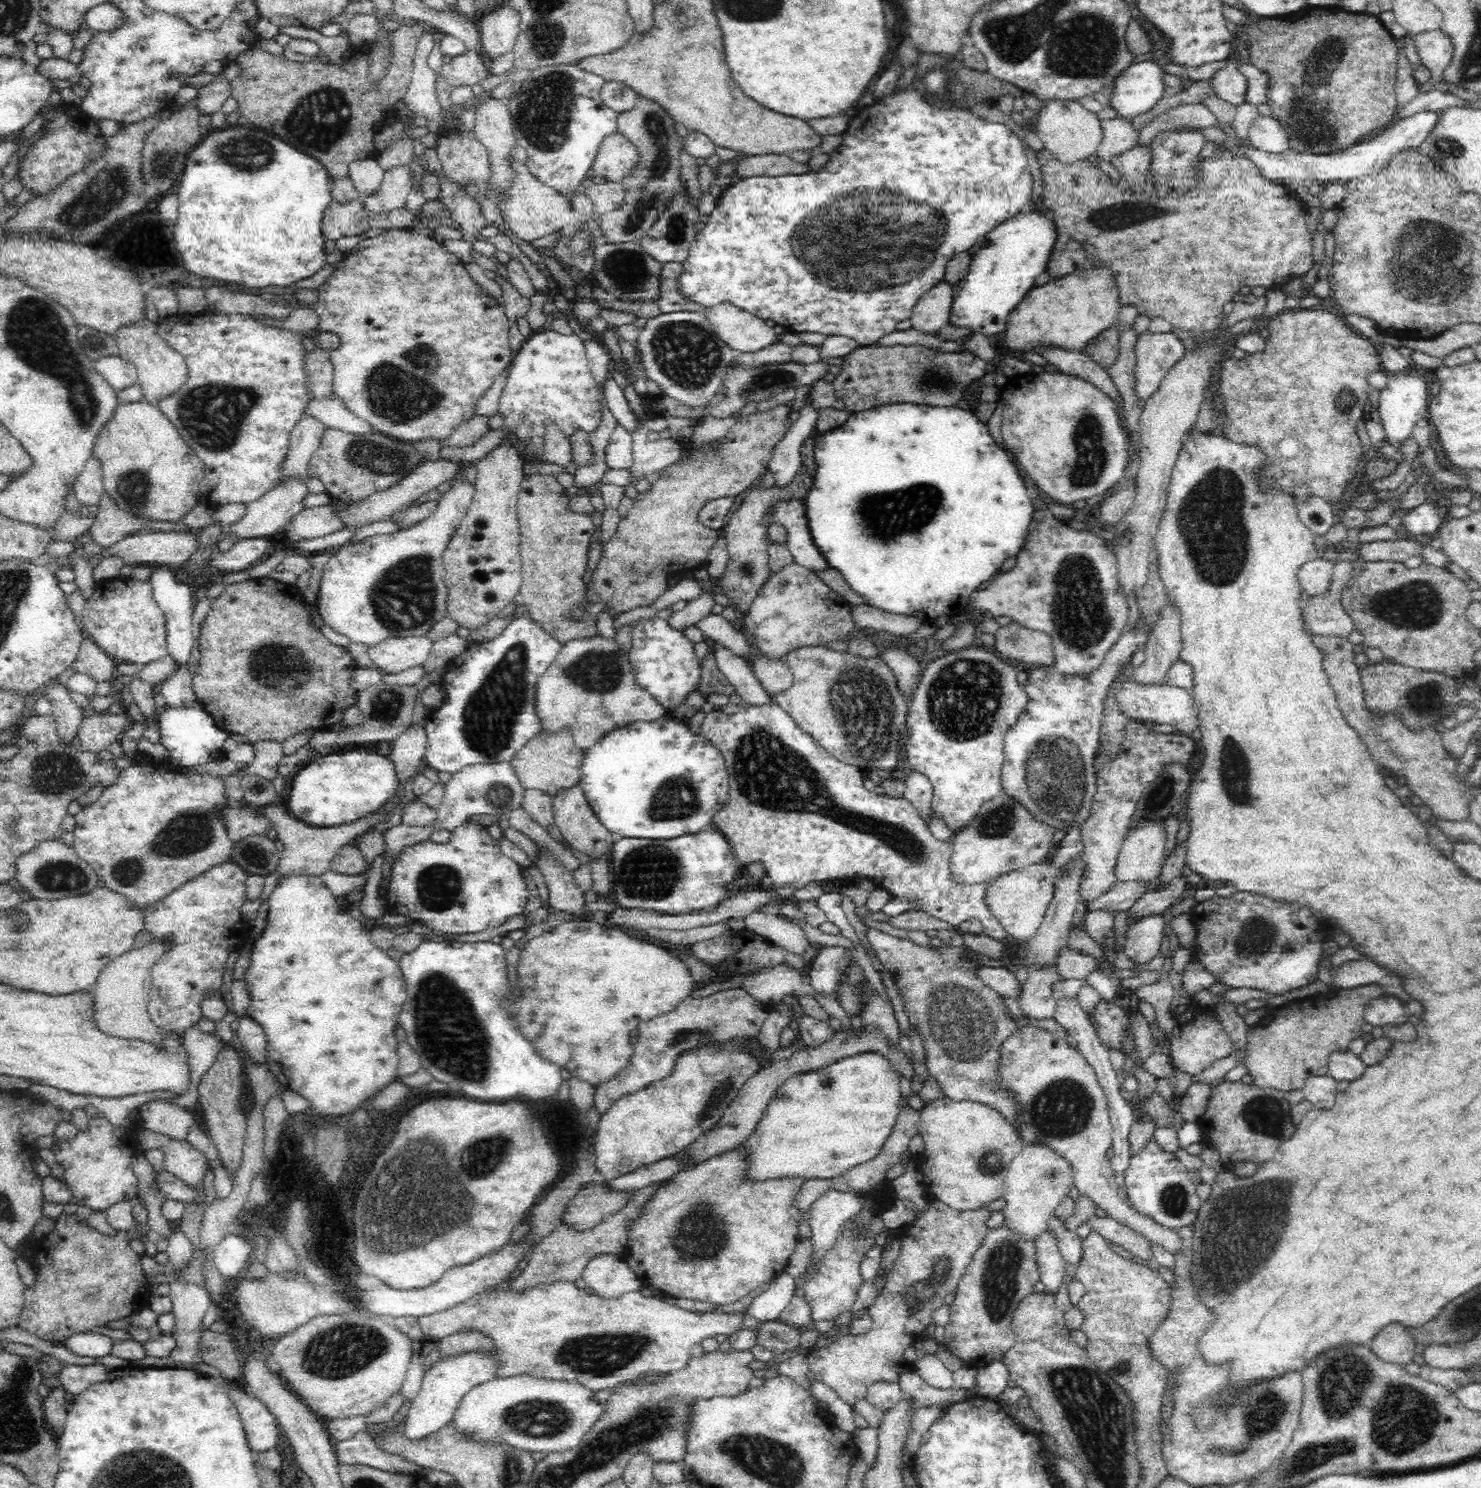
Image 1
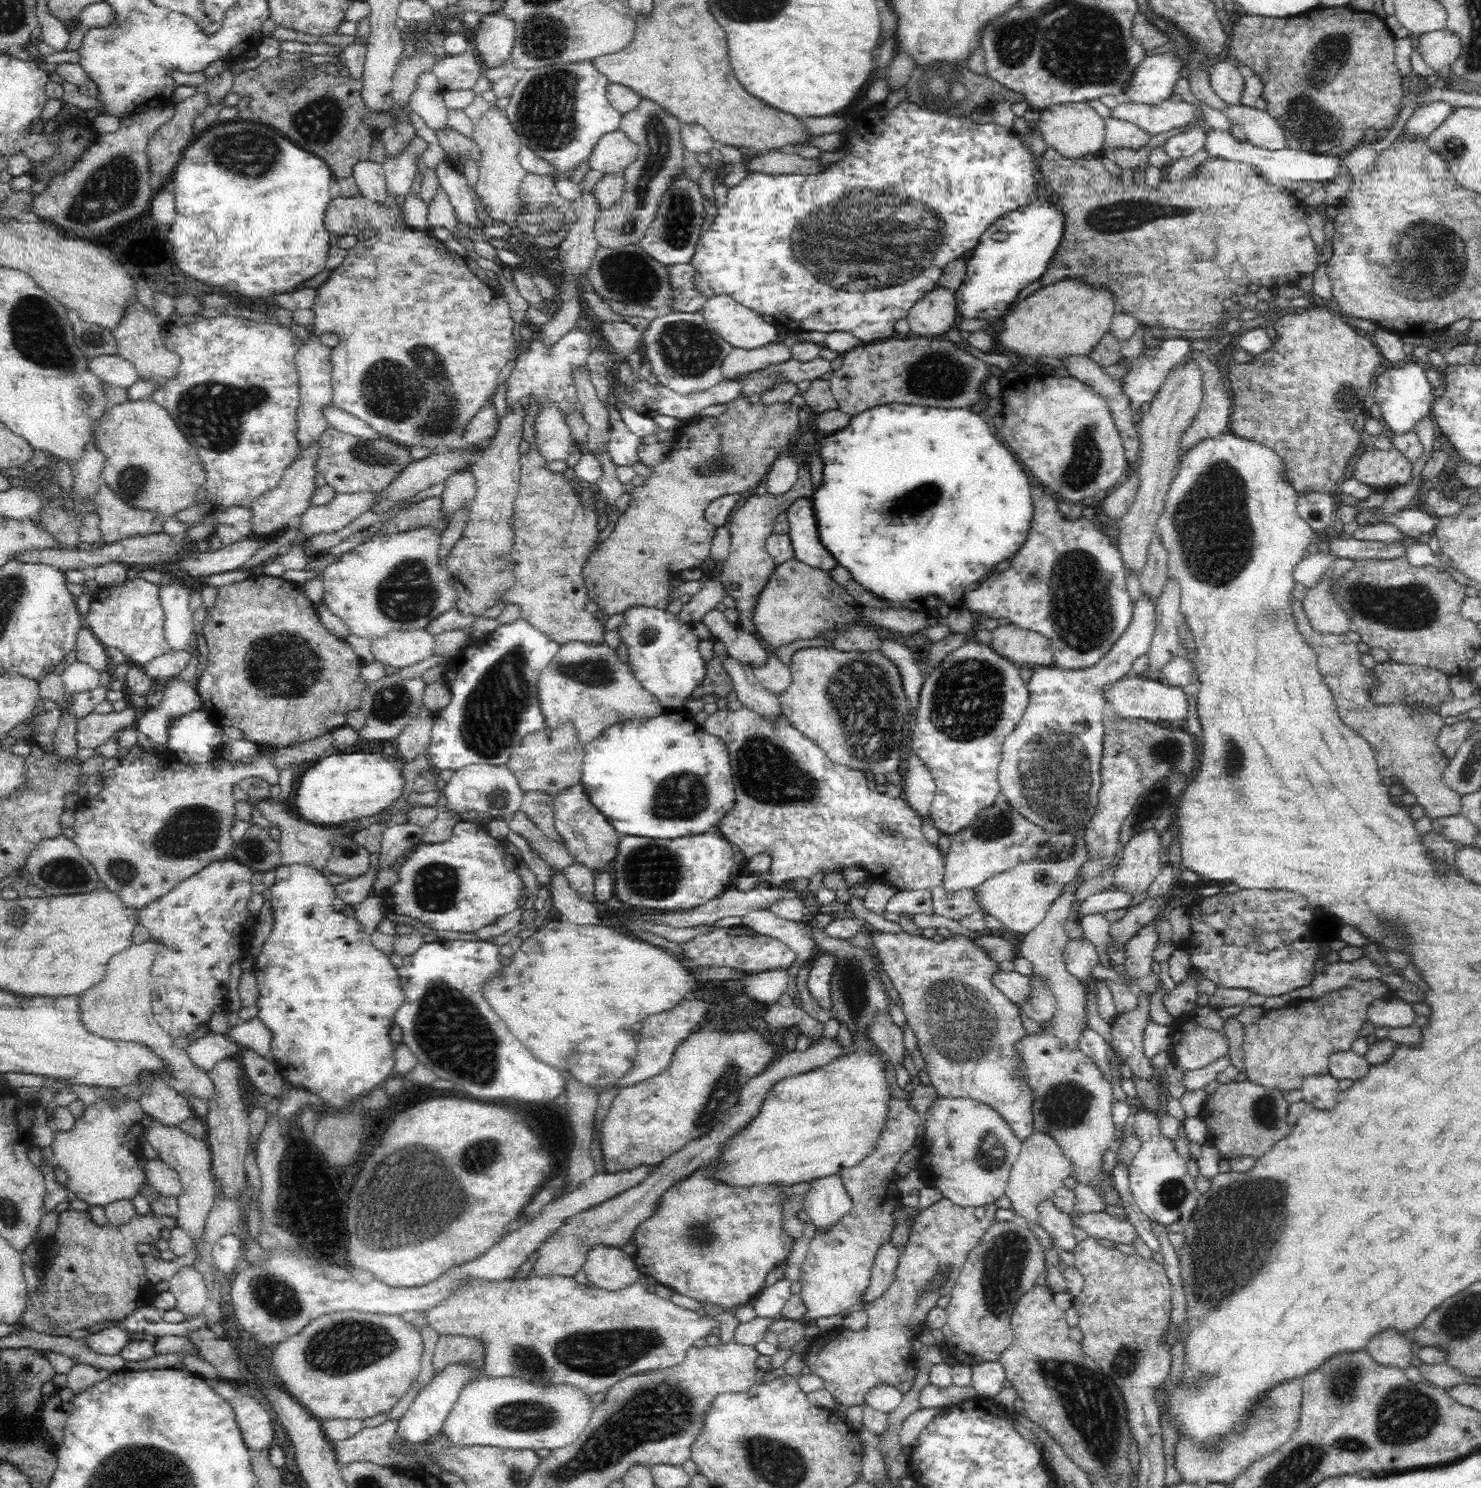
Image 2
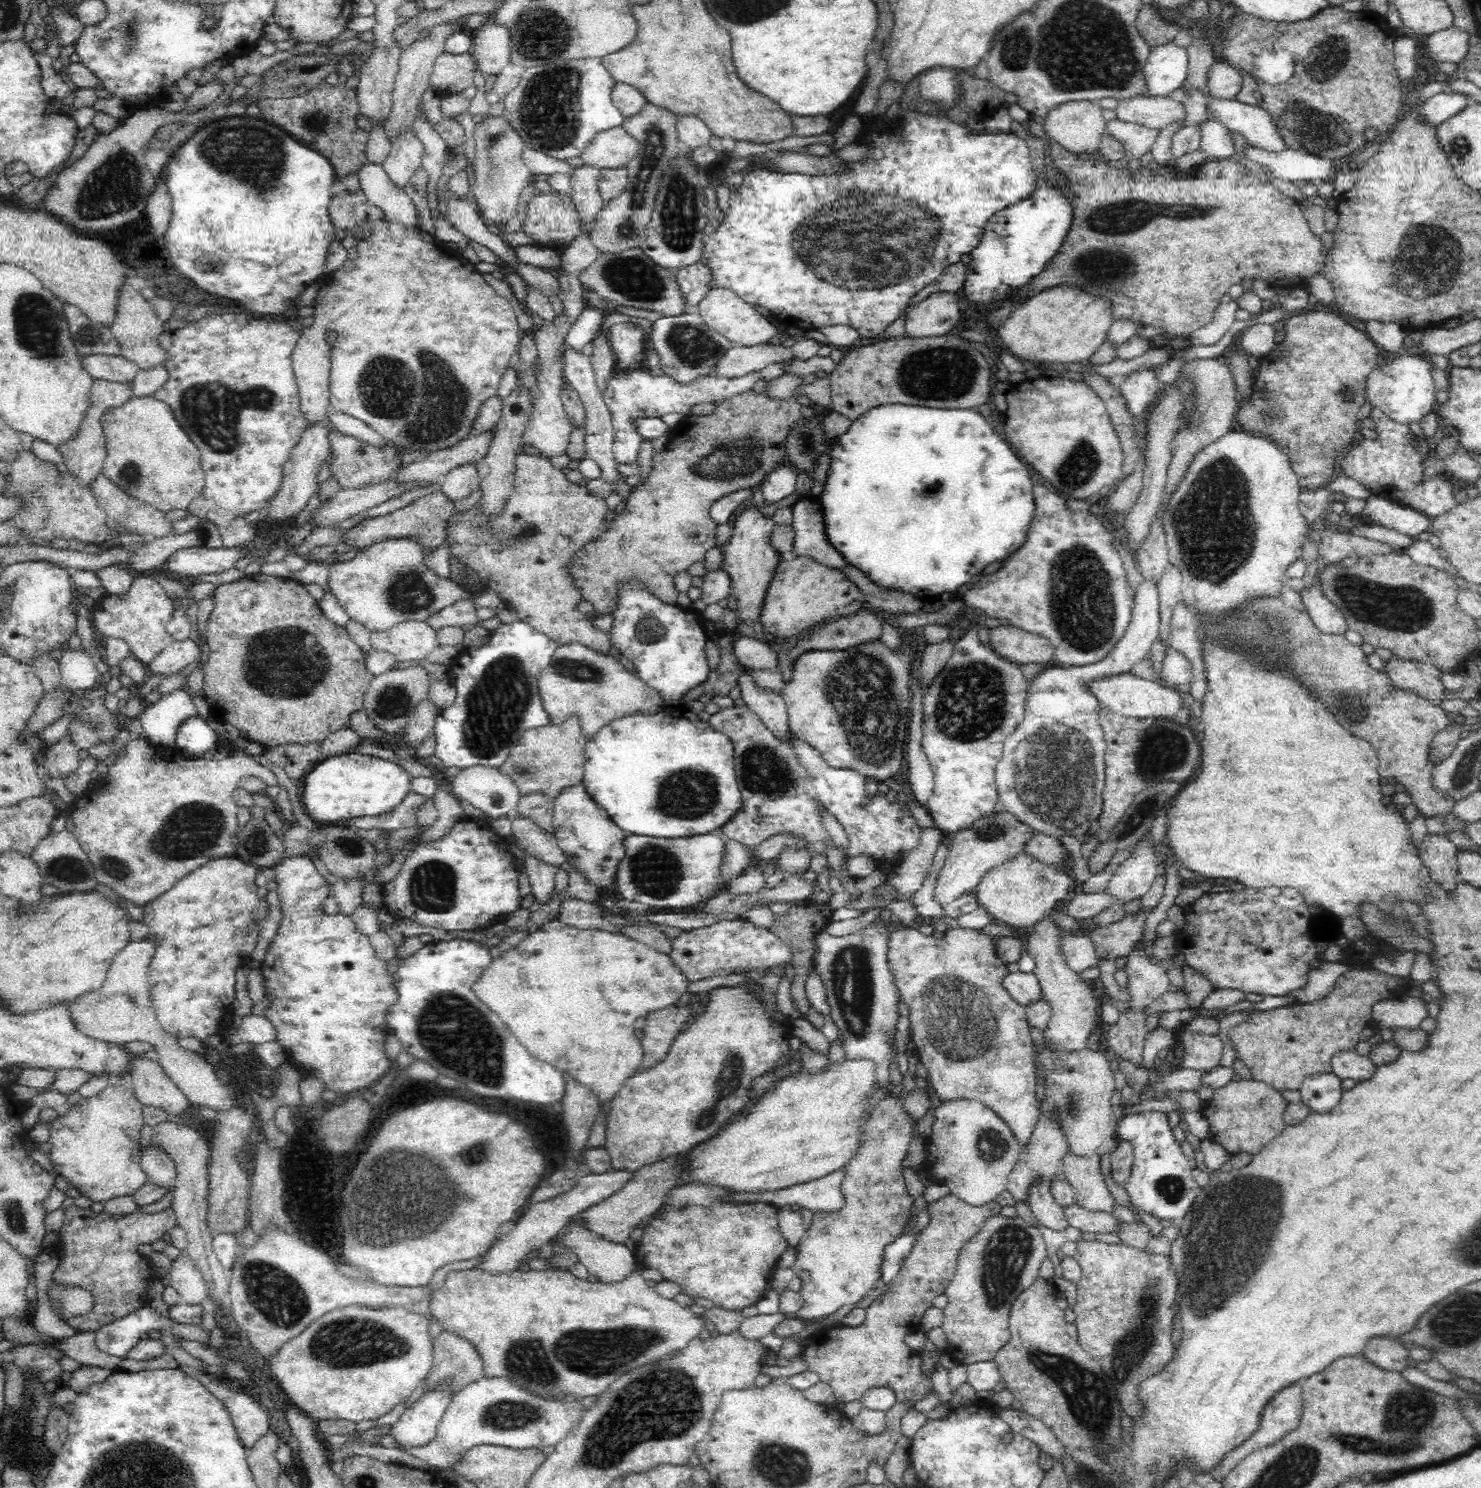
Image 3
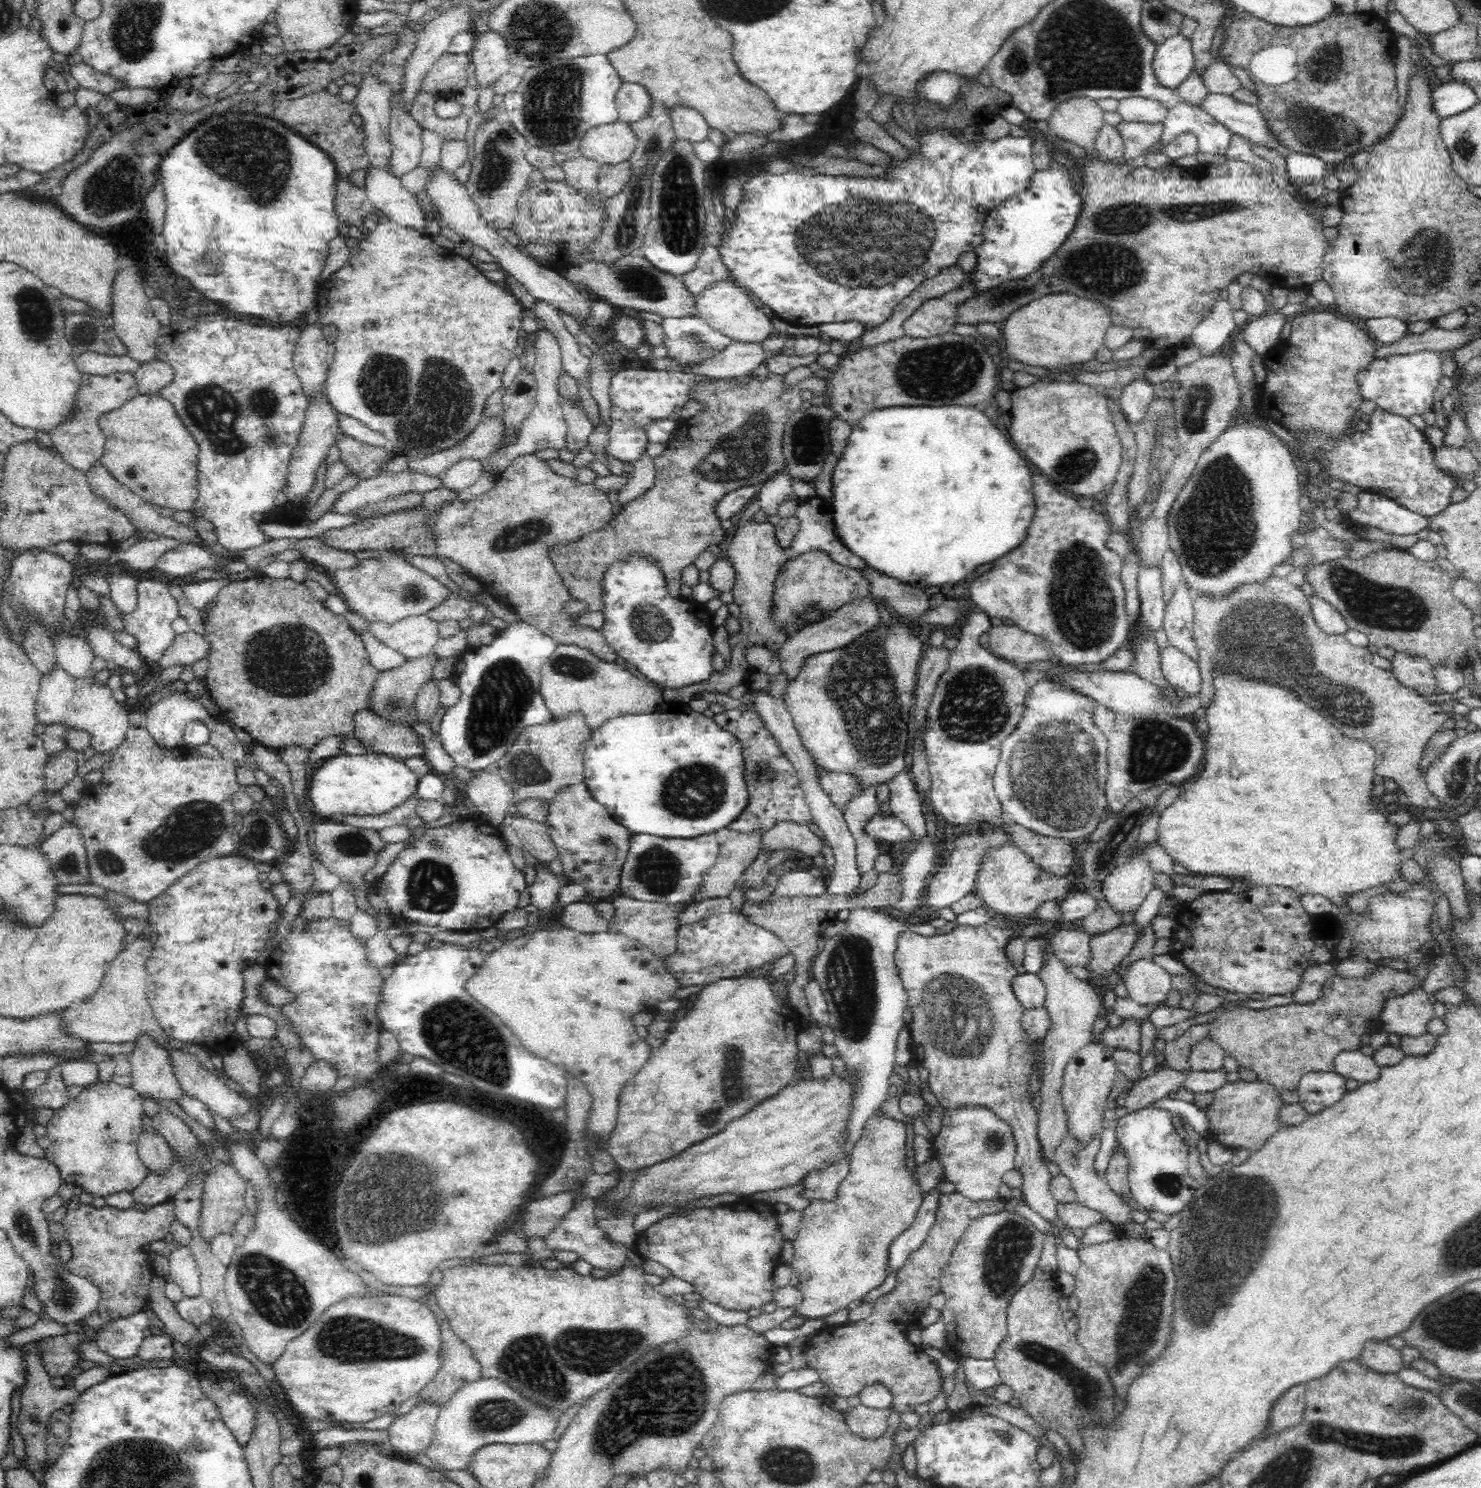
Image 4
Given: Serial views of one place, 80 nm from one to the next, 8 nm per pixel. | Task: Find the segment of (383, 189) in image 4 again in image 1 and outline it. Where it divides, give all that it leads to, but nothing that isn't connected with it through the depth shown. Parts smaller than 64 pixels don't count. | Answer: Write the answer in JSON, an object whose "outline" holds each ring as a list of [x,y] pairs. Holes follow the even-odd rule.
{"outline":[[[358,159],[348,164],[348,178],[363,197],[380,188],[384,173],[376,159]]]}

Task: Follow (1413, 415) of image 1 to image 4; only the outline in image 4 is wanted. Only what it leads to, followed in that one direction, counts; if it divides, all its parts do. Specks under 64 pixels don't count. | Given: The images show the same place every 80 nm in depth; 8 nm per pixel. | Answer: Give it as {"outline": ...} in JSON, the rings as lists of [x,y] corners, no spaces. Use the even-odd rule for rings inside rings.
{"outline":[[[1424,349],[1410,354],[1375,358],[1370,366],[1366,366],[1366,370],[1356,372],[1356,382],[1359,384],[1363,398],[1374,401],[1377,407],[1408,418],[1414,414],[1421,415],[1424,411],[1432,410],[1434,392],[1438,388],[1438,382],[1443,375],[1442,364],[1449,354],[1450,352],[1436,349]]]}

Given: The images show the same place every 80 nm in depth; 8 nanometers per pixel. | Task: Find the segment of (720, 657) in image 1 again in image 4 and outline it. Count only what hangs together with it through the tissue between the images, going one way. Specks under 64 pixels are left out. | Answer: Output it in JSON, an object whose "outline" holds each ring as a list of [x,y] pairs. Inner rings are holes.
{"outline":[[[764,690],[753,691],[754,704],[752,707],[758,713],[761,721],[764,721],[765,728],[774,736],[774,739],[778,743],[782,752],[794,767],[796,775],[800,780],[799,787],[804,793],[806,804],[808,805],[812,822],[817,824],[824,832],[831,849],[833,850],[835,862],[834,872],[827,878],[826,893],[830,894],[845,894],[850,897],[850,900],[858,898],[862,890],[860,890],[860,880],[862,878],[862,872],[856,865],[856,850],[855,841],[849,831],[847,822],[845,821],[843,812],[840,808],[836,807],[832,803],[832,799],[828,797],[826,789],[821,784],[821,774],[819,774],[819,767],[814,763],[809,752],[804,747],[802,738],[798,733],[798,730],[793,724],[793,719],[788,713],[785,701],[783,697],[773,697]]]}

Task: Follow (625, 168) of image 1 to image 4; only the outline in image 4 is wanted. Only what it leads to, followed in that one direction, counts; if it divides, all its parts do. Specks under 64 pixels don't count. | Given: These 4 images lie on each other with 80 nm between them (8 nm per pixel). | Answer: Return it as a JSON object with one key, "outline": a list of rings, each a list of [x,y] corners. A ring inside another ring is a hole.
{"outline":[[[620,120],[589,128],[579,142],[584,157],[598,164],[616,164],[631,158],[637,136],[632,127]]]}

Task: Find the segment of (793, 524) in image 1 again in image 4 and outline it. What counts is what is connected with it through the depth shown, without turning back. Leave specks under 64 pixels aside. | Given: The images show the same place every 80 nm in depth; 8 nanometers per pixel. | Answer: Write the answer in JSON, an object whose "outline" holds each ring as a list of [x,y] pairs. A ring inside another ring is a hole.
{"outline":[[[819,496],[810,497],[800,502],[795,515],[800,519],[800,528],[790,543],[789,548],[792,552],[799,555],[811,550],[828,551],[842,565],[855,569],[861,568],[861,570],[873,570],[872,565],[868,565],[866,559],[856,555],[852,549],[844,545],[844,541],[836,529],[836,523],[834,523],[832,502]]]}

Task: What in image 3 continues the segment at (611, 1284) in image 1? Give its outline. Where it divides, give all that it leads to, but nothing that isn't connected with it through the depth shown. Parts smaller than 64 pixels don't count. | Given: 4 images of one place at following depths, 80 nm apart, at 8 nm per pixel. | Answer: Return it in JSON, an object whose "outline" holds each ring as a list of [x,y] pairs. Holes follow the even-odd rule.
{"outline":[[[574,1216],[566,1226],[551,1238],[550,1244],[554,1247],[564,1247],[572,1251],[578,1257],[579,1263],[584,1265],[590,1275],[596,1276],[598,1280],[604,1282],[619,1281],[630,1271],[637,1270],[635,1252],[626,1248],[624,1244],[616,1244],[604,1239],[600,1234],[589,1230],[587,1218],[576,1218]]]}

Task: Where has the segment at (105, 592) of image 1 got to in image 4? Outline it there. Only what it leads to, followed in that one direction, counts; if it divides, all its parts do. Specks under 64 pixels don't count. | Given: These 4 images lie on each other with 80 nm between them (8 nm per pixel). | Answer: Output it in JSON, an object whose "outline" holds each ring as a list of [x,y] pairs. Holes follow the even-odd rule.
{"outline":[[[144,579],[138,582],[138,608],[132,614],[124,614],[124,632],[136,638],[137,651],[145,662],[158,661],[168,646],[172,644],[176,633],[172,623],[180,620],[178,602],[170,594],[166,583]]]}

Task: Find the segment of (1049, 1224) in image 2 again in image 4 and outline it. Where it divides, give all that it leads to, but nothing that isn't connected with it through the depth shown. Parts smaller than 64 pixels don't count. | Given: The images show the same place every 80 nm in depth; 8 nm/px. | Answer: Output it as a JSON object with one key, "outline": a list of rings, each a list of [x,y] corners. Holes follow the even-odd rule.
{"outline":[[[992,914],[980,926],[958,924],[947,934],[923,936],[915,932],[902,932],[898,936],[896,967],[908,993],[909,1006],[913,1012],[909,1026],[911,1054],[928,1069],[928,1088],[944,1109],[962,1110],[964,1106],[992,1110],[1012,1126],[1016,1150],[1014,1170],[1022,1179],[1022,1194],[1027,1206],[1052,1223],[1060,1224],[1056,1215],[1056,1200],[1050,1191],[1050,1172],[1044,1157],[1038,1134],[1039,1115],[1027,1097],[1028,1079],[1033,1054],[1022,1020],[1026,1009],[1020,1004],[1013,988],[1018,970],[1008,958],[1007,946],[1016,938],[1022,939],[1022,930],[1028,926],[1030,917],[1008,917]]]}

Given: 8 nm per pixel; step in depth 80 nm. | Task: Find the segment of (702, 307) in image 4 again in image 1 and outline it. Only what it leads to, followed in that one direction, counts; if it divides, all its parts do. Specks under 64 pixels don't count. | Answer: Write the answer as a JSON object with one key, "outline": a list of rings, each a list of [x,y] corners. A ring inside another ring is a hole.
{"outline":[[[730,302],[704,310],[714,332],[735,353],[751,353],[776,342],[772,324],[755,314],[740,310]]]}

